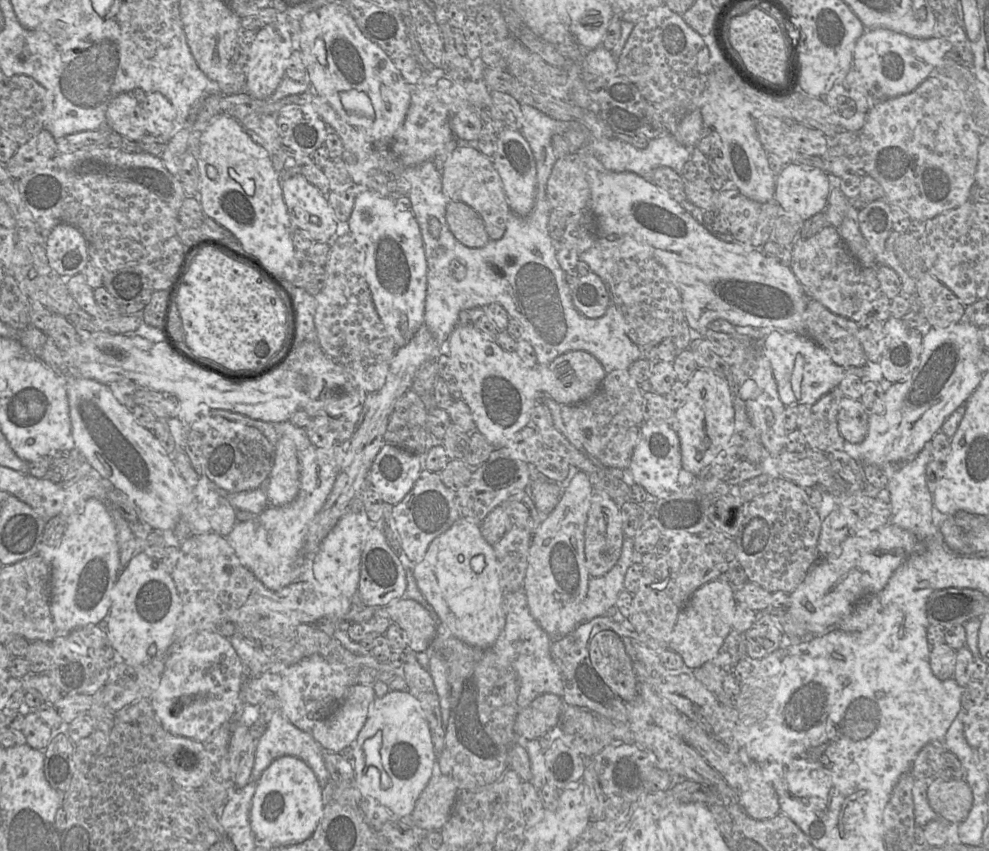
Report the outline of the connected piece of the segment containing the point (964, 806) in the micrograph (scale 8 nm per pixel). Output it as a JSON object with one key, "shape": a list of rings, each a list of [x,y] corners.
{"shape":[[[934,779],[927,789],[928,801],[943,824],[960,824],[973,807],[973,792],[966,780]]]}

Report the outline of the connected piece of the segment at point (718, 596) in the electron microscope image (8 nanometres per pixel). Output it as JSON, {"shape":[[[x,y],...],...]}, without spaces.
{"shape":[[[712,579],[697,588],[678,614],[667,647],[678,653],[689,669],[700,667],[720,651],[725,637],[733,629],[736,600],[729,584]]]}

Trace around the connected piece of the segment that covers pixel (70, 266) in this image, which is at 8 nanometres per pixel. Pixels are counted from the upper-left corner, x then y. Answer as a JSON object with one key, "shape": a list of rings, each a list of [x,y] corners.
{"shape":[[[67,223],[58,224],[48,232],[46,256],[50,267],[65,279],[81,273],[90,259],[85,236]]]}

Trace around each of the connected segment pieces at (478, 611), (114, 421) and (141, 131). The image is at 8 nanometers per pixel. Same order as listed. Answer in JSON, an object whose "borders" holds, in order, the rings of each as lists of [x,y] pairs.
{"borders":[[[[461,516],[460,518],[458,518],[453,522],[452,525],[450,525],[450,527],[446,531],[444,531],[442,534],[437,536],[430,542],[423,556],[423,559],[420,562],[412,565],[412,571],[418,588],[420,589],[428,603],[436,611],[439,620],[444,628],[458,639],[474,647],[485,649],[490,647],[497,640],[503,630],[505,624],[505,614],[503,608],[504,592],[500,585],[500,567],[494,552],[494,547],[483,538],[479,524],[480,523],[466,517]]],[[[75,378],[67,379],[66,389],[75,447],[84,454],[101,478],[108,480],[127,495],[139,514],[139,521],[150,524],[156,531],[173,531],[184,511],[195,511],[197,498],[194,489],[179,474],[172,457],[167,454],[153,431],[144,428],[135,420],[131,409],[117,401],[107,384]]],[[[134,88],[113,98],[106,111],[106,127],[132,140],[139,141],[147,134],[141,117],[140,103],[145,98],[145,91]]]]}

